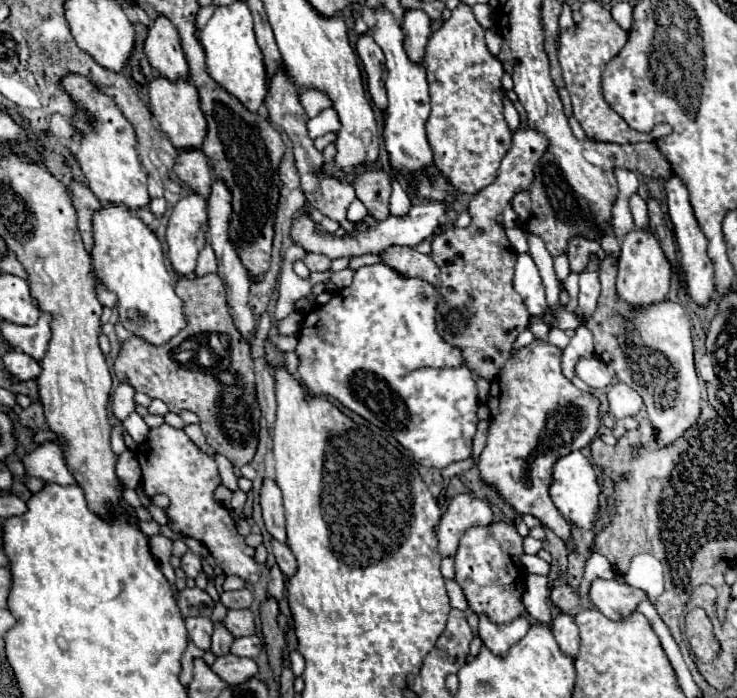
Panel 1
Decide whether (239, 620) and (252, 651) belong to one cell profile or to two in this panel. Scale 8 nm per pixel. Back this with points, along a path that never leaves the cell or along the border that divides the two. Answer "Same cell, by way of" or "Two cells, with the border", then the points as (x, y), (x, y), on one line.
Two cells, with the border (234, 638), (252, 636), (255, 634)

